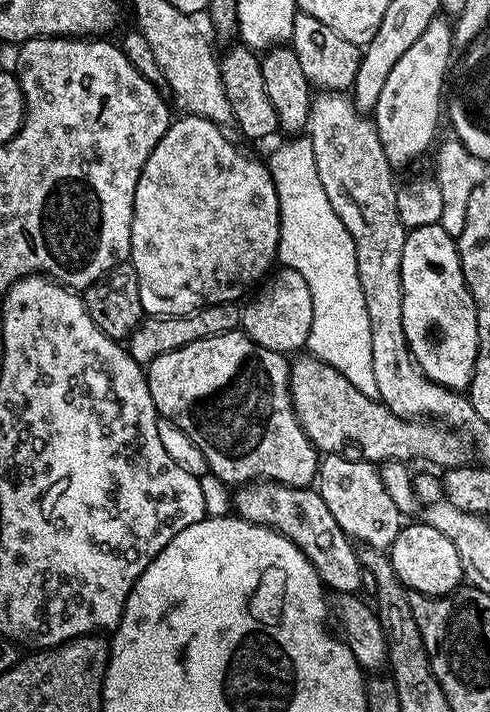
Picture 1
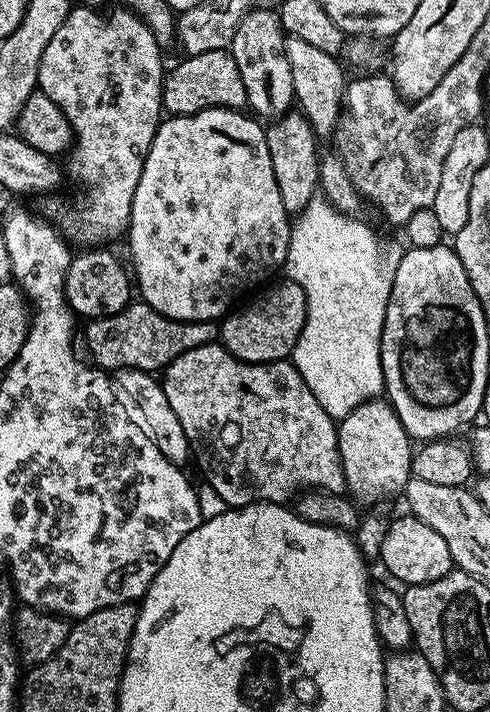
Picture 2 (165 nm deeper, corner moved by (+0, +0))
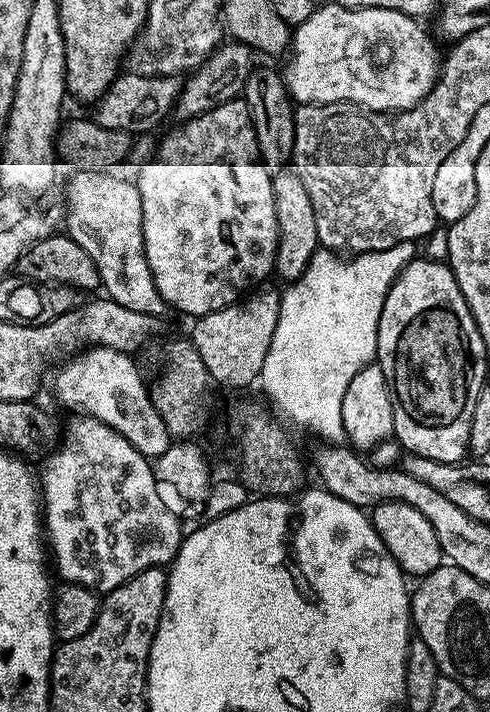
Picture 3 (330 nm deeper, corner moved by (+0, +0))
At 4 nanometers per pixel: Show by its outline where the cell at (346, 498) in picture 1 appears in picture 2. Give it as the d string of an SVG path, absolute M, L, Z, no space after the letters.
M387 399L367 400L354 410L350 410L350 414L346 414L346 418L339 421L336 430L336 441L342 458L344 487L347 495L357 505L380 504L383 500L390 499L391 496L399 497L403 493L406 482L412 477L414 441L402 426L398 414L392 409L392 405L388 403Z

